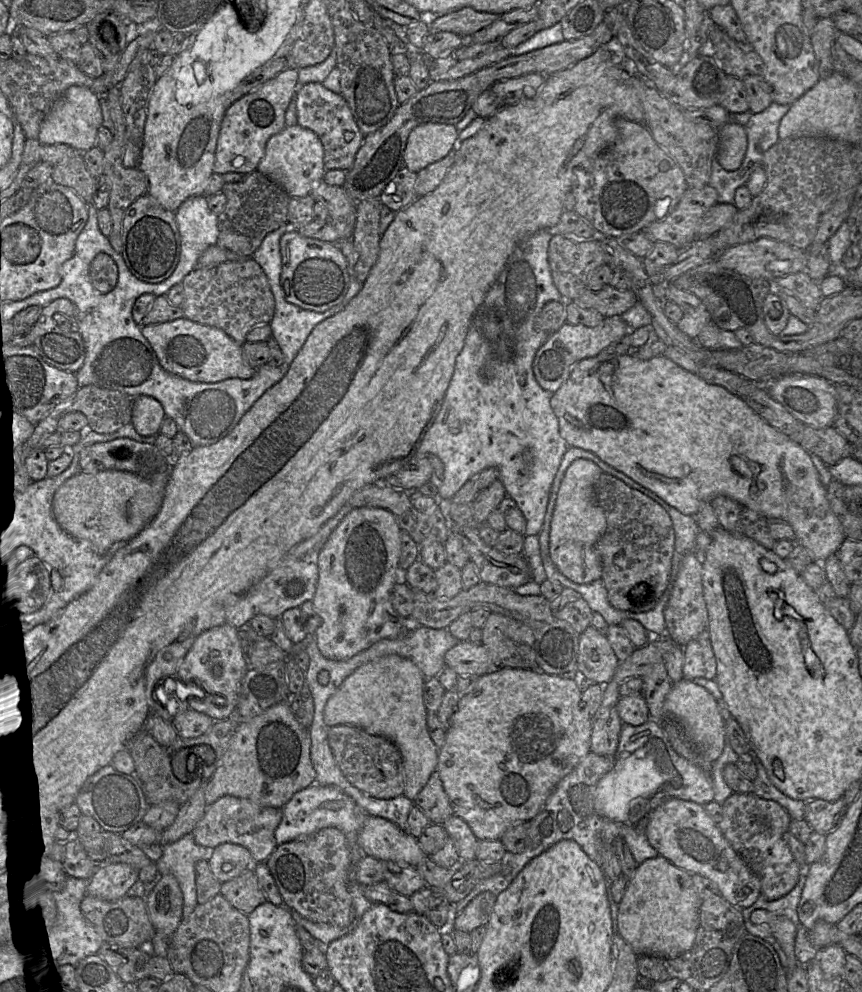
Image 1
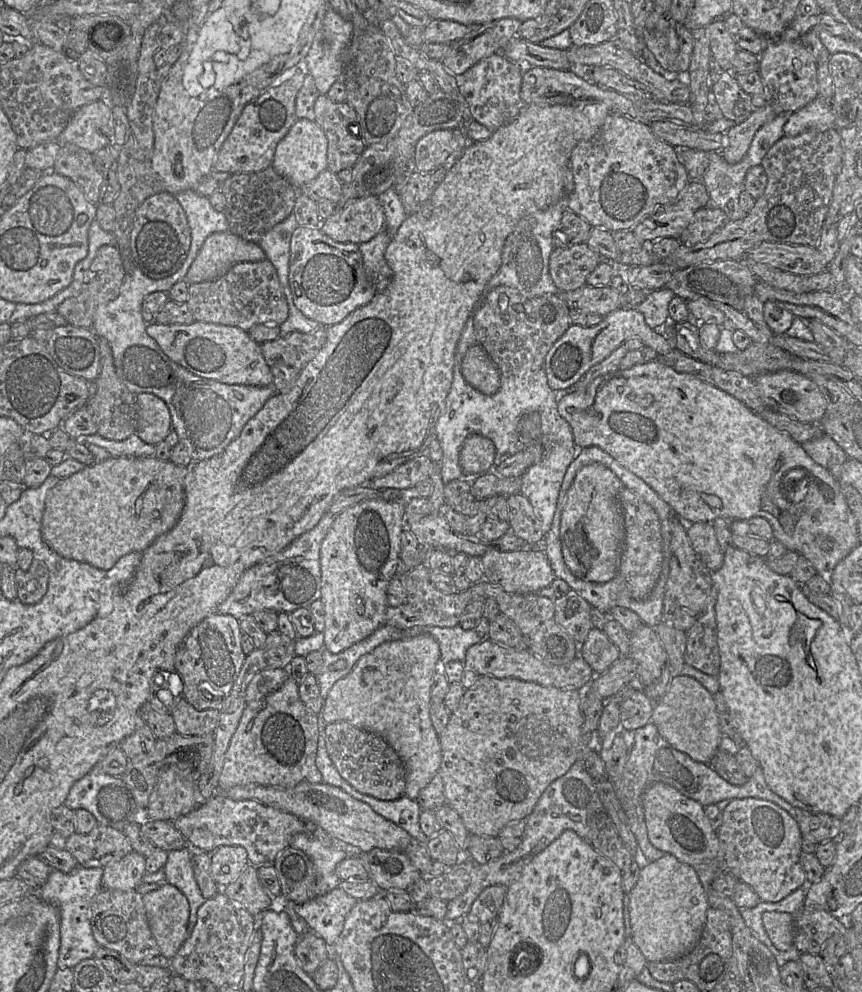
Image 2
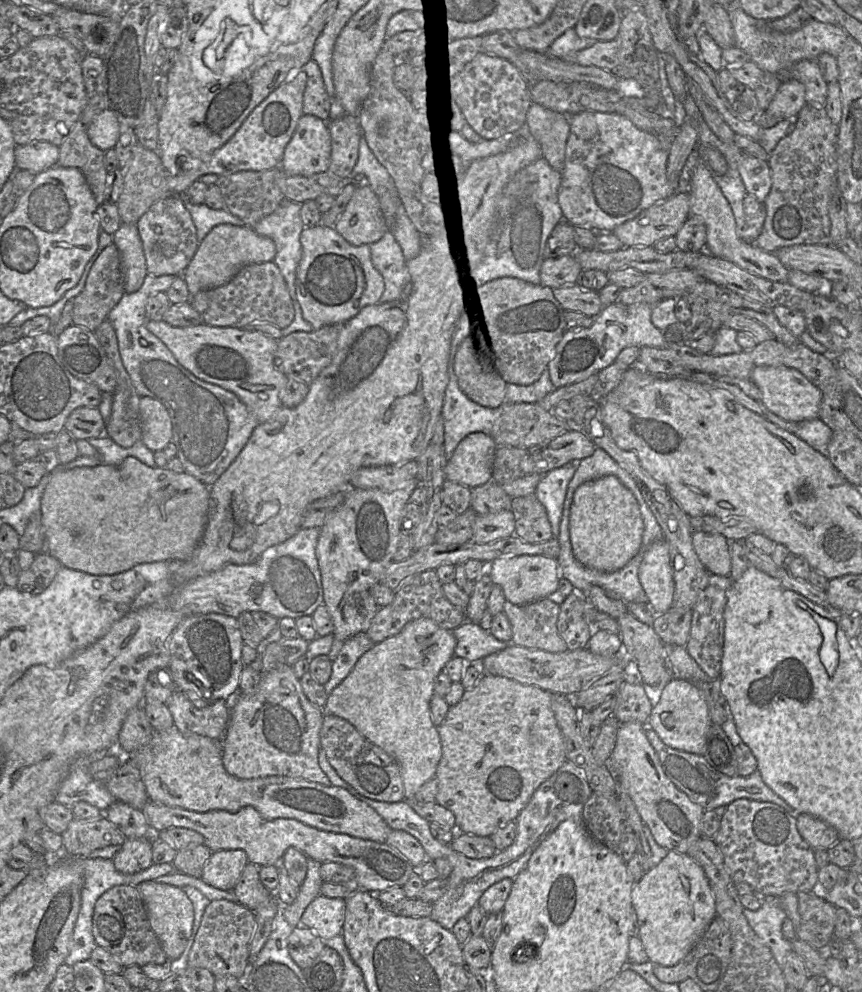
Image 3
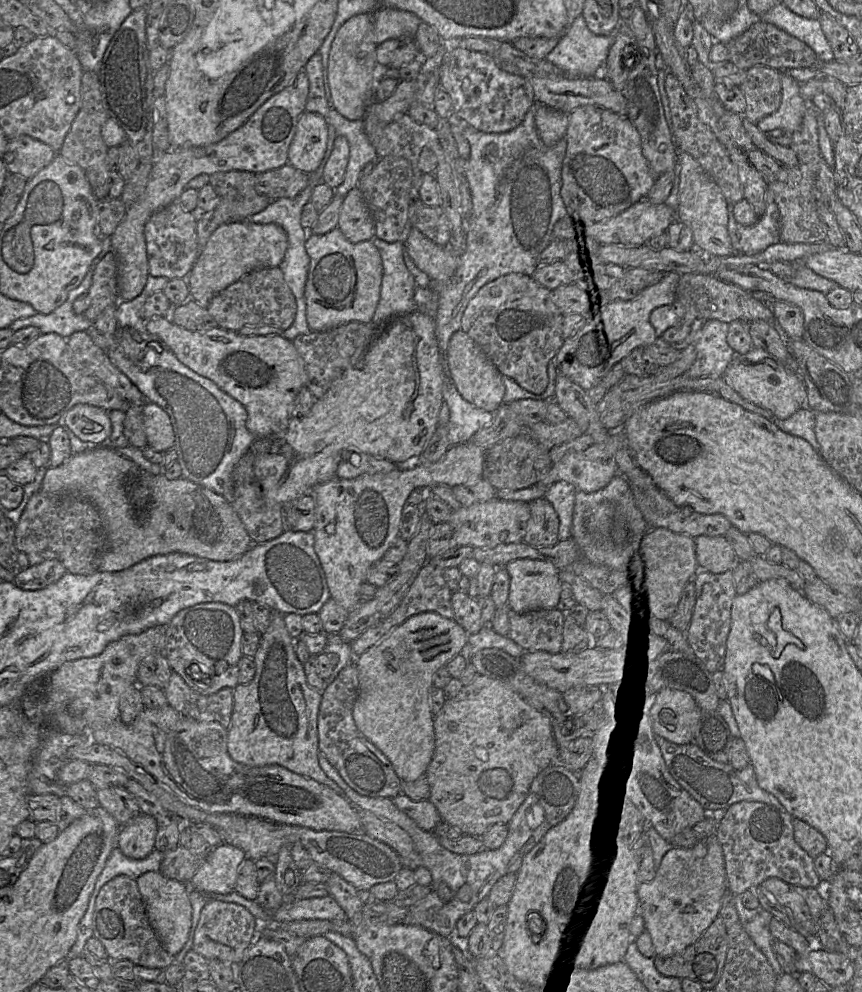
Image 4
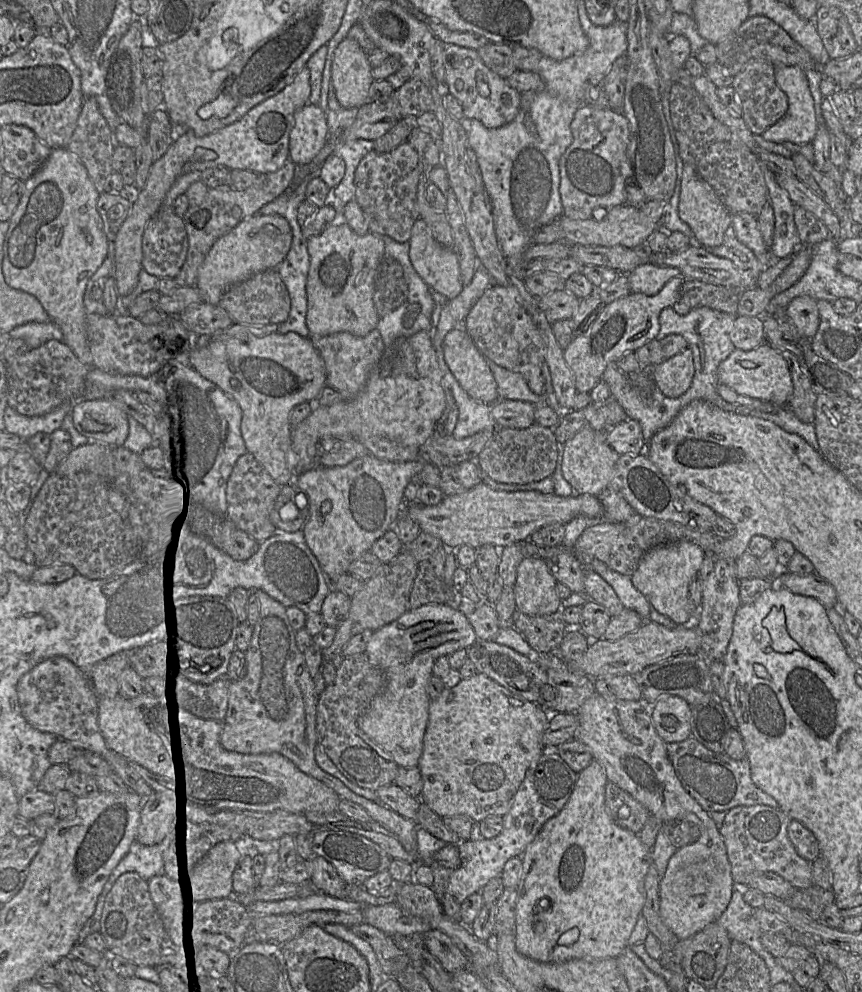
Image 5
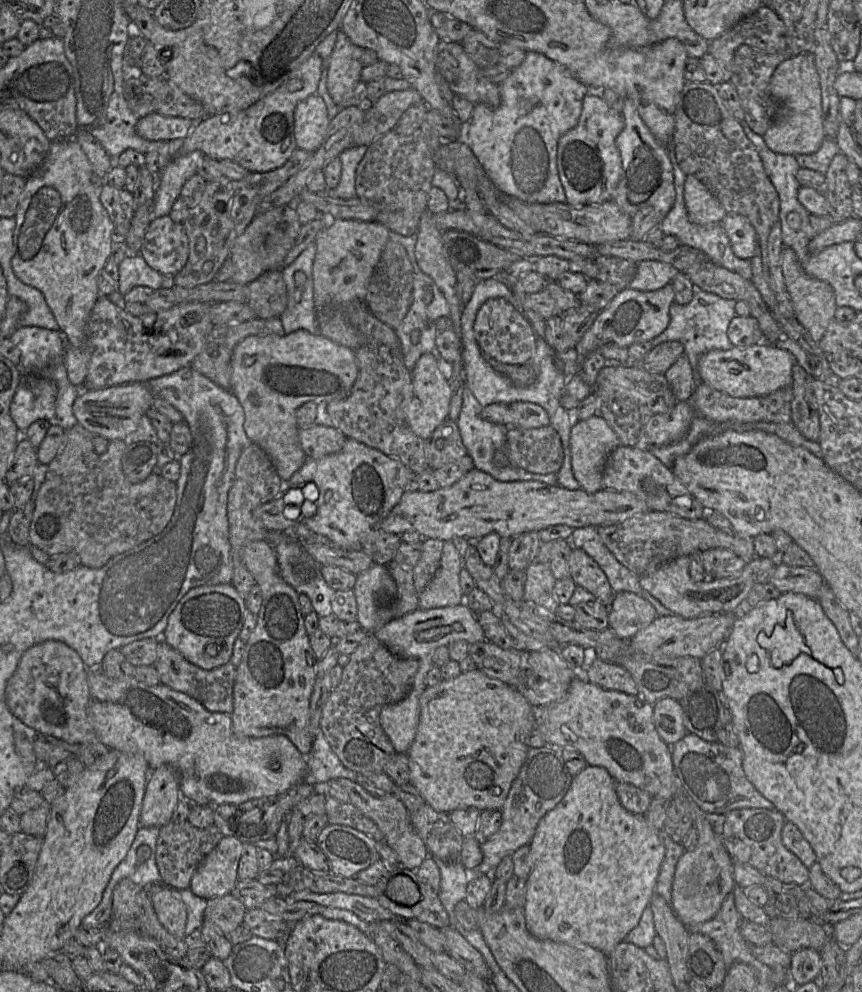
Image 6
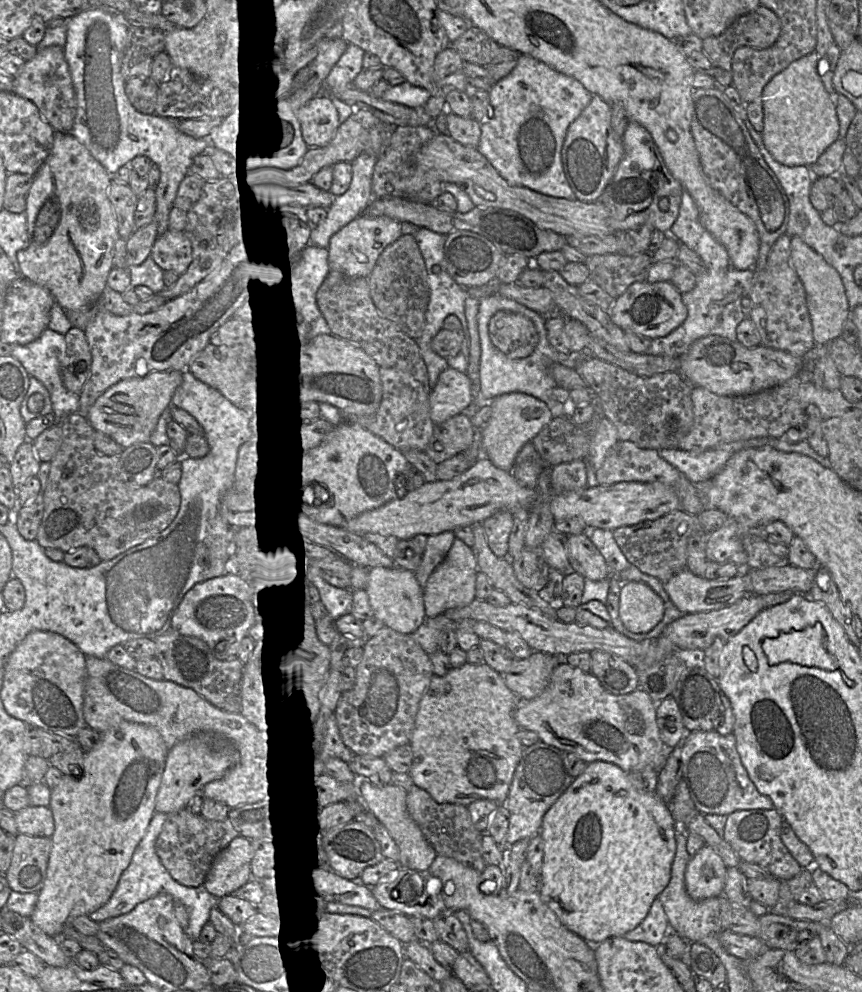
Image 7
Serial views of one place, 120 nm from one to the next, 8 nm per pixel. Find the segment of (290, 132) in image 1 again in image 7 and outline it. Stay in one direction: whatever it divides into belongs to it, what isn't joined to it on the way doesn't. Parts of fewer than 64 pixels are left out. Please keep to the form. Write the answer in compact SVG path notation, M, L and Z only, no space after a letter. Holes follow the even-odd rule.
M322 92L299 112L302 133L310 148L326 146L339 128L339 114L329 95Z

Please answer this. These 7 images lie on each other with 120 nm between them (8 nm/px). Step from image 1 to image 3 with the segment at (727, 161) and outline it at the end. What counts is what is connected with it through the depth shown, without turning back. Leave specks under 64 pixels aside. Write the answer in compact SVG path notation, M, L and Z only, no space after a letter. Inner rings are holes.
M787 79L781 82L764 112L771 118L784 120L795 117L805 104L804 84L796 79Z

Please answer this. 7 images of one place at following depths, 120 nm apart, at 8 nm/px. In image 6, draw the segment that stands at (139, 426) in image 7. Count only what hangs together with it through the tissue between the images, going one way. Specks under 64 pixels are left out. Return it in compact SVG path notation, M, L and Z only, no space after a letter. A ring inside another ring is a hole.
M141 382L82 390L73 404L73 413L77 422L94 436L102 436L109 441L123 441L135 432L141 418L152 408L154 398L147 384Z

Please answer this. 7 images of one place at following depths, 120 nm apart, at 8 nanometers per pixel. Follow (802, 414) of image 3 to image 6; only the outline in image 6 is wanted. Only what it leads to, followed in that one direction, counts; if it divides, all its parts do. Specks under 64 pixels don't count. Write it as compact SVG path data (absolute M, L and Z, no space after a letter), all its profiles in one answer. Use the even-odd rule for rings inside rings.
M762 341L746 348L734 346L729 350L716 349L705 353L699 361L699 374L702 382L731 397L761 397L789 387L795 363L788 351Z

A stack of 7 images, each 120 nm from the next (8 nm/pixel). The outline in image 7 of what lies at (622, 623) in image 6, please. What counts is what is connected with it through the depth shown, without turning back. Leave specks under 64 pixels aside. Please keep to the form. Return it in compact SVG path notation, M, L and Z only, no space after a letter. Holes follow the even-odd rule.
M631 581L620 590L619 615L633 633L650 632L664 616L662 598L646 583Z

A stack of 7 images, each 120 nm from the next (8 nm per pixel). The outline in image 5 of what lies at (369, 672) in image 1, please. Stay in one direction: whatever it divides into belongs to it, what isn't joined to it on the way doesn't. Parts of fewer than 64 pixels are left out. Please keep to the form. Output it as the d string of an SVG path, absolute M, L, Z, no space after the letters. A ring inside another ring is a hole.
M427 604L409 610L397 620L374 631L372 634L365 653L369 662L384 673L386 682L383 690L358 718L357 724L366 735L389 753L399 766L418 766L429 719L431 698L428 694L428 682L433 675L435 661L439 657L449 656L457 650L468 649L476 641L477 636L466 616L454 605L447 604Z

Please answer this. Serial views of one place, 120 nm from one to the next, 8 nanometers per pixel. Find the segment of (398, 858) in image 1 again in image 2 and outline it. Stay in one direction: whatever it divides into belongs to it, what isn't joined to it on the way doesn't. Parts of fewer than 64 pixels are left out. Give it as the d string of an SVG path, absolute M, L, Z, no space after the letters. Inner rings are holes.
M302 782L292 788L282 788L276 786L235 786L223 793L225 796L236 800L255 800L264 805L274 807L284 812L295 815L298 819L304 821L313 828L320 828L330 837L336 838L352 846L358 847L362 852L369 852L373 849L405 851L410 845L413 838L404 829L400 828L393 822L377 814L369 805L358 801L343 791L341 788L329 784L319 783L310 784Z

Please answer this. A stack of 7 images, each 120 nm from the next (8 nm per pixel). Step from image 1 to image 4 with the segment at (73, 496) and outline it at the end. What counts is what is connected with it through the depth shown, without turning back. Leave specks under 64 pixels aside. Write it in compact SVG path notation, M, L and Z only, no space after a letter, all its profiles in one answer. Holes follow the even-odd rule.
M109 444L72 454L60 466L48 467L41 490L48 494L78 496L97 508L105 536L105 548L99 558L99 571L102 572L121 571L146 558L176 552L213 561L230 561L239 558L254 545L231 503L223 496L182 477L169 480L162 473L153 475L142 471ZM139 499L146 503L146 513L137 511L134 502Z

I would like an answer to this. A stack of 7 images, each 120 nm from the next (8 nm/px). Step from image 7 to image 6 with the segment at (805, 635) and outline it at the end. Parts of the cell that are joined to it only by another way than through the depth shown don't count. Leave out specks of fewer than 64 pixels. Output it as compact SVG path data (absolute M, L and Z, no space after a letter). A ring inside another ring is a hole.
M790 610L787 611L783 625L776 624L771 636L760 632L757 642L769 652L771 664L775 668L790 664L800 653L810 653L810 648L798 630Z

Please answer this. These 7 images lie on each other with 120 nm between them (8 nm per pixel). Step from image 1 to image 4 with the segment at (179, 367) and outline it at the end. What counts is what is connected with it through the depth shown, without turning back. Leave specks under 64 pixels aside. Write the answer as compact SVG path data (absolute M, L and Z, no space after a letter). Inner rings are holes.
M170 315L147 320L146 329L149 333L159 336L181 363L212 380L221 390L244 406L248 414L246 427L255 440L283 432L287 428L291 405L307 381L303 360L292 341L281 335L246 336L220 327L191 331L175 325L170 320Z

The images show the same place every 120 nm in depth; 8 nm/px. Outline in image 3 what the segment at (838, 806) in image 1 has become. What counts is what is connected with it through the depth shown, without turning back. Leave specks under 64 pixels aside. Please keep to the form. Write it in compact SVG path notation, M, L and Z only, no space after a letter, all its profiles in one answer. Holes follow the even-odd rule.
M800 813L796 818L796 826L800 836L813 851L828 850L839 840L832 826L810 814Z

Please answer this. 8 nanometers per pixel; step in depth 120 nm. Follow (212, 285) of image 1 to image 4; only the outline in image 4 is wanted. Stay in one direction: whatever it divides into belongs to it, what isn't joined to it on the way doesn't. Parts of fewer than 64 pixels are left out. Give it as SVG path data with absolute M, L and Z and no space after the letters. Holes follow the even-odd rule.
M279 267L250 271L216 294L206 307L218 327L238 332L245 326L273 326L285 330L296 315L296 301Z

